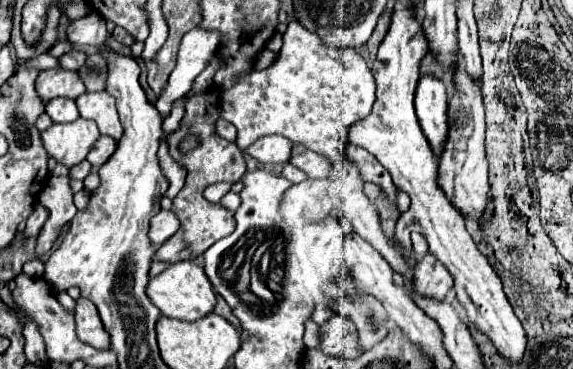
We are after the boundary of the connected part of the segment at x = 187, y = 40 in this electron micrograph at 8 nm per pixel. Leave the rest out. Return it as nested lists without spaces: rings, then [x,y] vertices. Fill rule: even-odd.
[[[200,28],[190,30],[182,38],[176,68],[168,76],[164,92],[156,100],[156,106],[158,110],[162,110],[164,118],[170,114],[172,102],[184,96],[190,90],[194,78],[206,68],[206,62],[216,52],[216,46],[218,46],[218,36],[214,32],[206,32],[206,30],[202,32]]]

